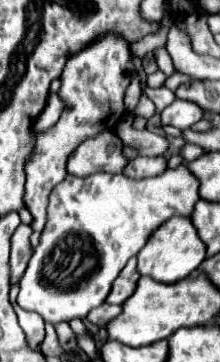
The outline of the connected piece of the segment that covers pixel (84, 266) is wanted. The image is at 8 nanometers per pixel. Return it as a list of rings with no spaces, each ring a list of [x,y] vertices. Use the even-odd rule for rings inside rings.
[[[184,164],[174,170],[166,170],[160,176],[144,180],[130,180],[124,174],[106,174],[106,172],[98,172],[88,178],[68,176],[50,194],[46,226],[40,234],[40,242],[34,248],[28,268],[20,280],[18,304],[24,310],[40,314],[44,322],[52,326],[56,326],[58,322],[70,322],[72,318],[84,320],[92,308],[98,308],[104,302],[116,276],[122,272],[126,262],[132,256],[136,256],[138,250],[144,246],[148,232],[152,232],[156,226],[160,226],[172,216],[190,216],[198,198],[200,198],[198,180],[188,172]]]

